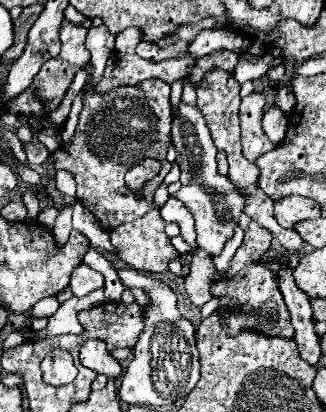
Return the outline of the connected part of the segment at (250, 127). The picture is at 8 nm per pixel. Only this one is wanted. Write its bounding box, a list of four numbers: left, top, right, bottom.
[240,92,274,162]

